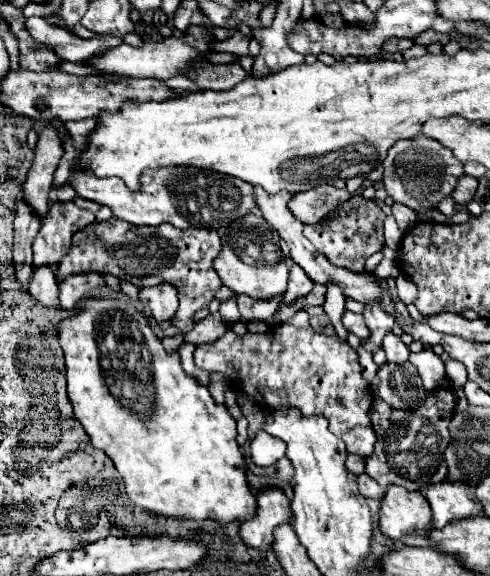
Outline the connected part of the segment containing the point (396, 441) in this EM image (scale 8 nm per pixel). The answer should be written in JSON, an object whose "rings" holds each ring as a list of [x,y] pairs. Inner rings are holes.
{"rings":[[[448,378],[434,392],[436,394],[430,394],[424,406],[416,410],[396,410],[388,406],[384,400],[374,398],[374,404],[370,408],[370,418],[372,418],[378,442],[372,456],[364,460],[366,464],[364,472],[370,478],[374,478],[382,488],[388,488],[390,484],[412,488],[410,484],[428,480],[434,468],[444,460],[444,450],[450,442],[448,424],[454,414],[456,398]]]}

